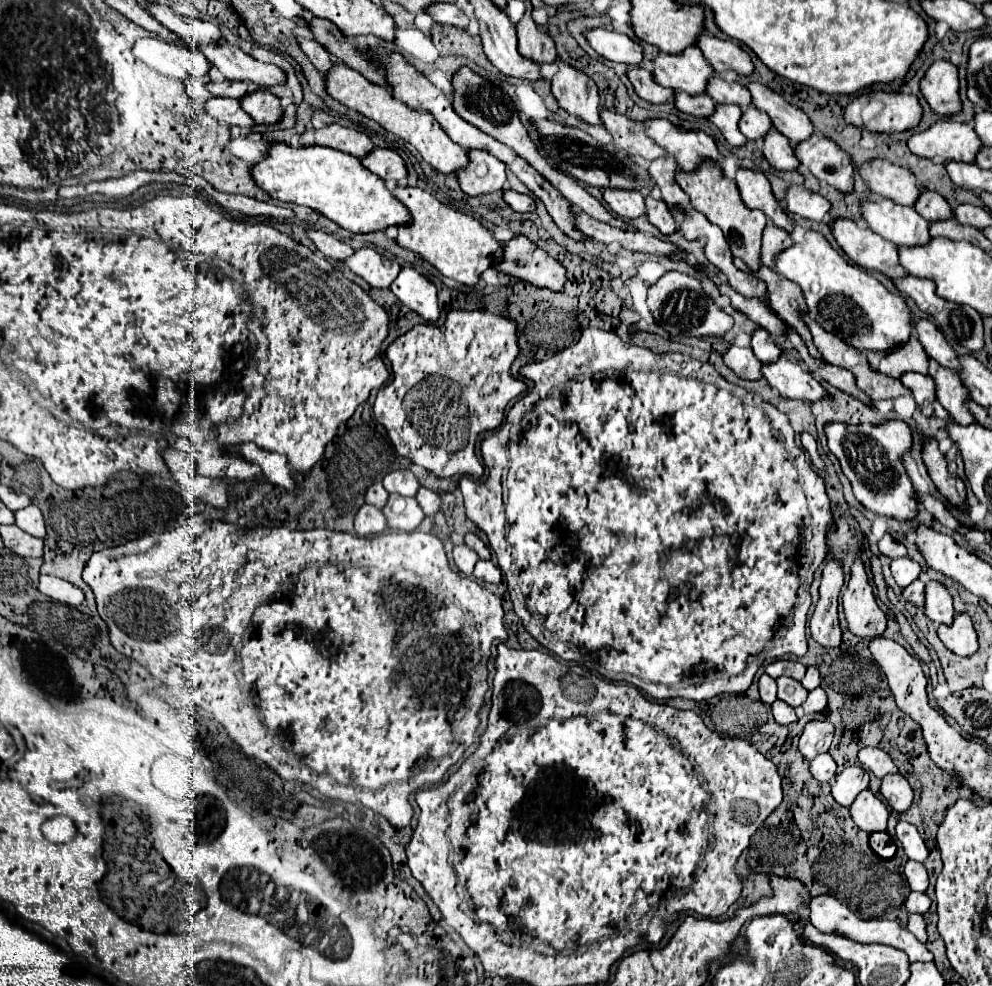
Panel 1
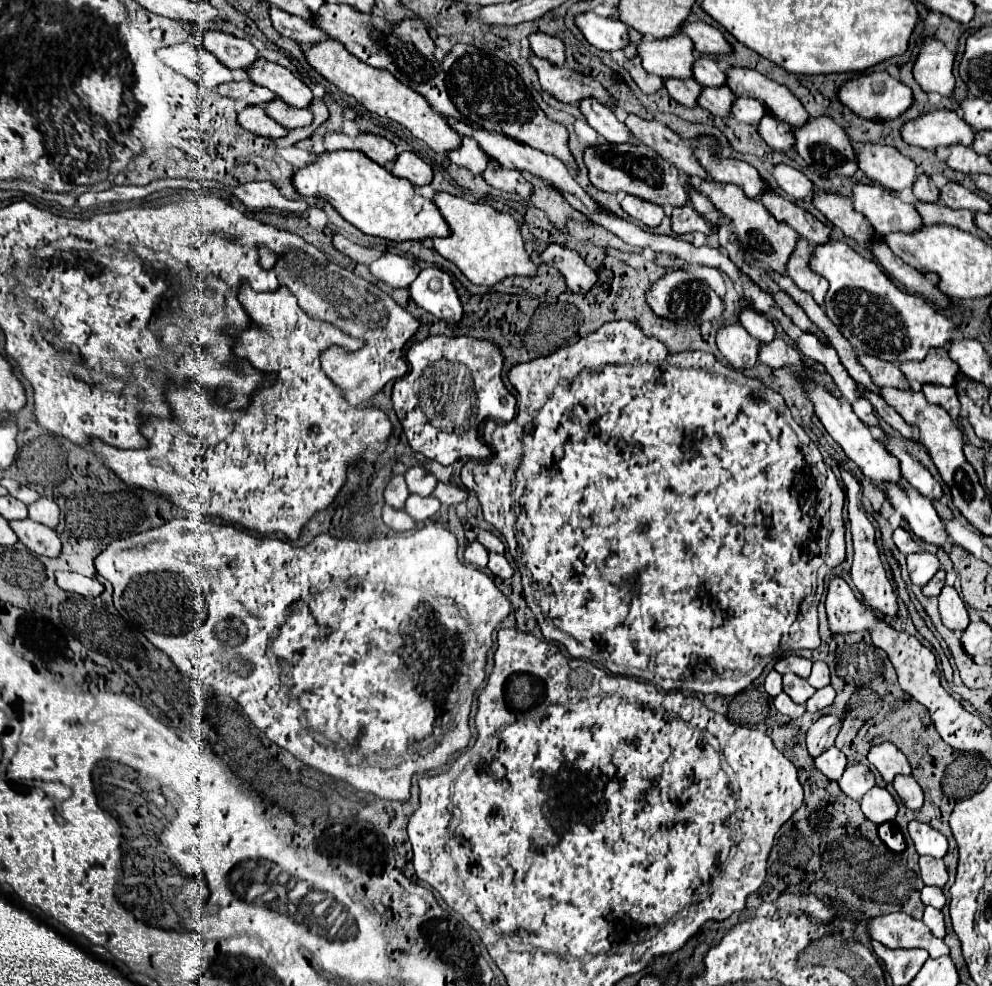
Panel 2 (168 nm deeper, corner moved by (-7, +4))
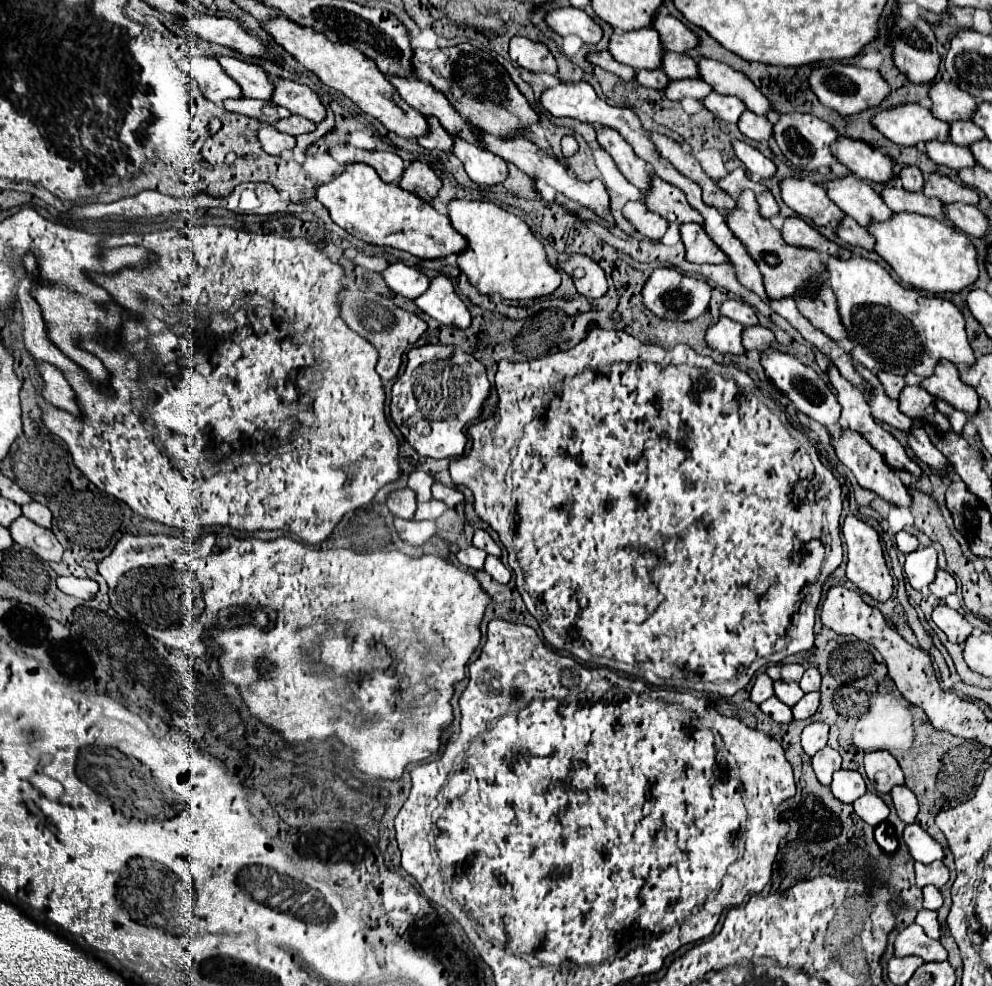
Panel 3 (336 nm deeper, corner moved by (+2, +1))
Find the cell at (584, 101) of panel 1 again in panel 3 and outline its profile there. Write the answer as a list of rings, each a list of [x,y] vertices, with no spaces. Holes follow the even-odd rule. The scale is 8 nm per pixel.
[[[596,128],[596,138],[598,138],[598,144],[612,156],[622,176],[630,184],[634,184],[640,192],[646,192],[650,186],[650,174],[652,174],[650,164],[642,162],[642,158],[634,154],[632,146],[616,130]]]

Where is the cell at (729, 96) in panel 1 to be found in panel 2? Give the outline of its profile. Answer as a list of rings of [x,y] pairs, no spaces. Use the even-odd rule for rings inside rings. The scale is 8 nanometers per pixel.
[[[697,57],[693,67],[693,79],[703,87],[719,87],[725,83],[725,73],[711,57]]]

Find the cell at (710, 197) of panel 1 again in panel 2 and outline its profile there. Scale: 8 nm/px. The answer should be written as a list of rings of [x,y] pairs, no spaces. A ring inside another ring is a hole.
[[[709,179],[701,183],[699,191],[703,191],[711,199],[711,203],[733,221],[739,243],[753,259],[763,261],[775,273],[787,273],[787,259],[791,257],[791,251],[795,251],[795,243],[799,239],[799,235],[791,227],[787,227],[785,223],[777,223],[777,219],[763,207],[763,203],[749,199],[737,185],[725,185]]]

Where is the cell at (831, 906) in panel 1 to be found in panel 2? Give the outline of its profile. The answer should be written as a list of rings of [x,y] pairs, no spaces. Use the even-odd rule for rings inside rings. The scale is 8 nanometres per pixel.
[[[889,913],[871,919],[871,937],[889,949],[925,949],[929,955],[943,957],[949,955],[949,947],[943,939],[931,935],[929,927],[913,919],[907,913]]]

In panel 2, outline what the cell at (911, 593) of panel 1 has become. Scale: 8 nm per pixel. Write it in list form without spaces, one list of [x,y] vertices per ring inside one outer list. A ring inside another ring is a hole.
[[[939,569],[939,571],[935,573],[935,577],[923,587],[923,595],[927,595],[927,597],[937,597],[943,587],[945,587],[945,569]]]

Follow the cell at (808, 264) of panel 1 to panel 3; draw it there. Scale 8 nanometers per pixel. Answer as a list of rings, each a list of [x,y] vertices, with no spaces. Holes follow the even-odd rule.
[[[830,256],[826,278],[834,290],[848,338],[856,344],[850,354],[868,370],[886,370],[898,376],[914,372],[926,378],[940,358],[968,366],[974,362],[974,352],[964,330],[964,316],[950,300],[938,296],[926,298],[914,288],[904,288],[880,264],[858,256],[848,260]]]

